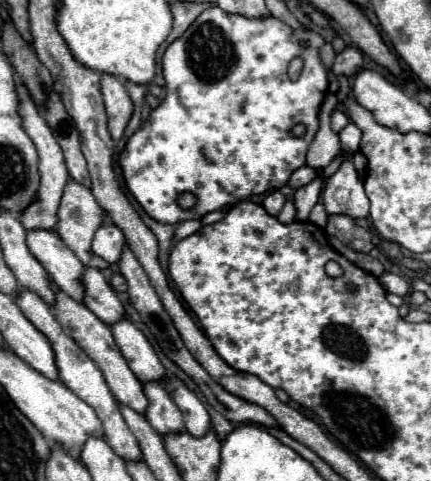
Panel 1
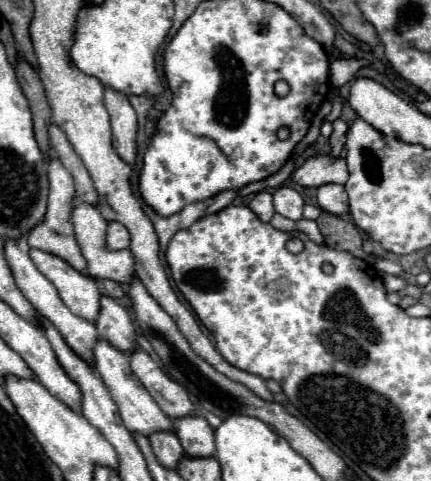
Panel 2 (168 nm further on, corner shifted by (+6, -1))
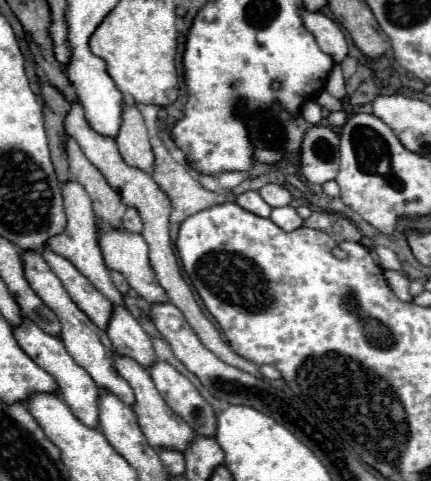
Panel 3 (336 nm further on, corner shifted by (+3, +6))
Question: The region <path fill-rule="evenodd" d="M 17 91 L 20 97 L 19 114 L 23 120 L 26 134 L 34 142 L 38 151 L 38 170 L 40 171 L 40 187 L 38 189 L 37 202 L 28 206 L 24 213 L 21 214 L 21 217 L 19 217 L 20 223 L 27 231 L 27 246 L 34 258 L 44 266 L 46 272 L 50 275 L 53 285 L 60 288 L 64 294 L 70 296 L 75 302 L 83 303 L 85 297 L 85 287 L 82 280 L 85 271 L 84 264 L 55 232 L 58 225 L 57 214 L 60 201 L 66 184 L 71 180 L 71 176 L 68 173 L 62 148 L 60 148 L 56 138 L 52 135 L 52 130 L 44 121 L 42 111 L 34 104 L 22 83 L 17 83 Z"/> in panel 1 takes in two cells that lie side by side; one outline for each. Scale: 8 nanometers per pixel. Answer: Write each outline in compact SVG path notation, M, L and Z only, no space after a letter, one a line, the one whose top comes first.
M17 83L17 91L20 97L19 114L23 120L23 127L26 134L28 134L32 142L34 142L38 151L38 170L40 171L40 187L38 189L37 202L28 206L28 208L24 210L24 213L21 214L21 217L19 217L19 220L26 231L56 231L60 201L64 194L66 184L71 180L71 176L70 173L68 173L62 148L60 148L58 142L56 142L56 138L52 135L52 130L50 130L50 127L48 127L46 121L44 121L42 111L34 104L34 101L32 101L32 98L30 98L30 95L26 91L26 87L24 87L22 83Z
M31 230L27 231L26 239L30 253L44 266L53 285L75 302L83 303L85 267L62 238L55 231Z

